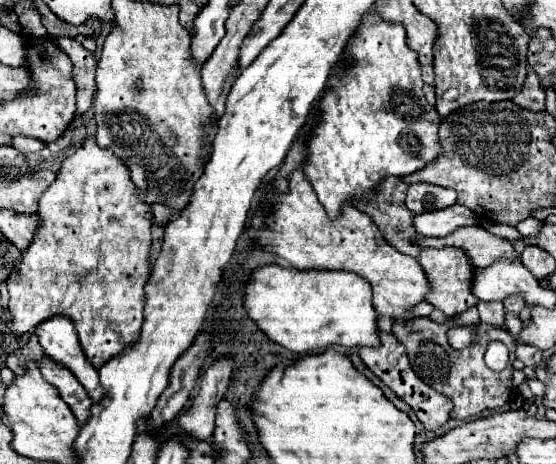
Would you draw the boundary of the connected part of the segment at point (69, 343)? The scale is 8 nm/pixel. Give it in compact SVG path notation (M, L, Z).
M54 316L52 320L46 320L36 328L36 336L40 338L40 344L50 360L68 368L86 388L88 396L94 402L102 400L102 386L98 382L98 372L86 360L82 346L78 344L74 324L70 324L66 316Z

